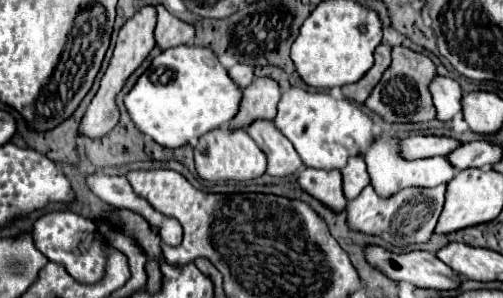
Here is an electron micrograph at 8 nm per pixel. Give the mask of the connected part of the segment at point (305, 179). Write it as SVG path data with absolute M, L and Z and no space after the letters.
M306 167L298 179L300 187L318 199L324 207L332 209L334 213L342 213L346 207L346 197L342 193L342 175L340 171L322 171Z

